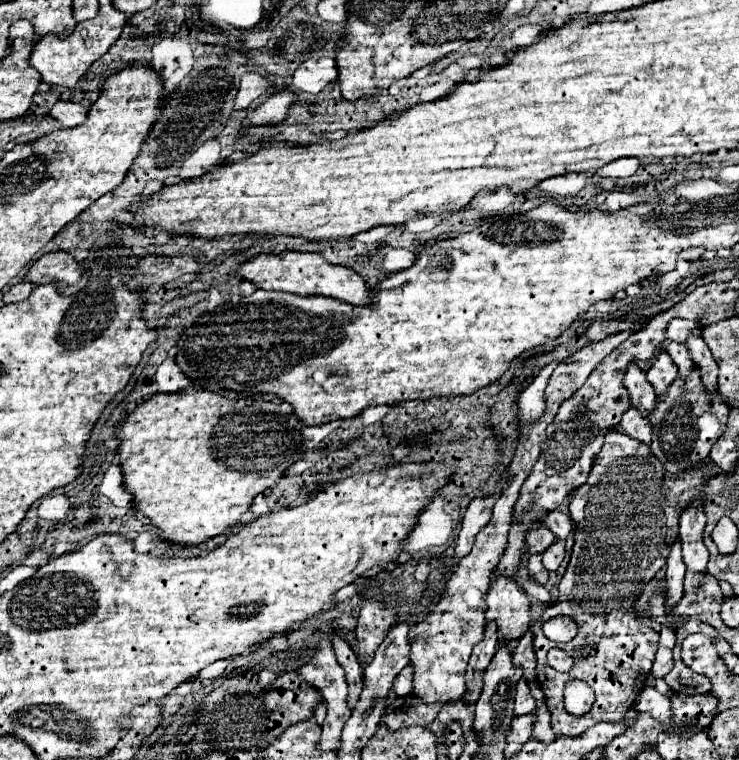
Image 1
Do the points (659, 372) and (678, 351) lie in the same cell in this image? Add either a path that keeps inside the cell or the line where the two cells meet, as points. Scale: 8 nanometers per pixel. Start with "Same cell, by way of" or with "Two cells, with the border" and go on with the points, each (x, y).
Two cells, with the border (667, 351), (668, 355), (672, 358), (674, 365), (676, 365), (676, 367), (678, 368), (678, 379)

